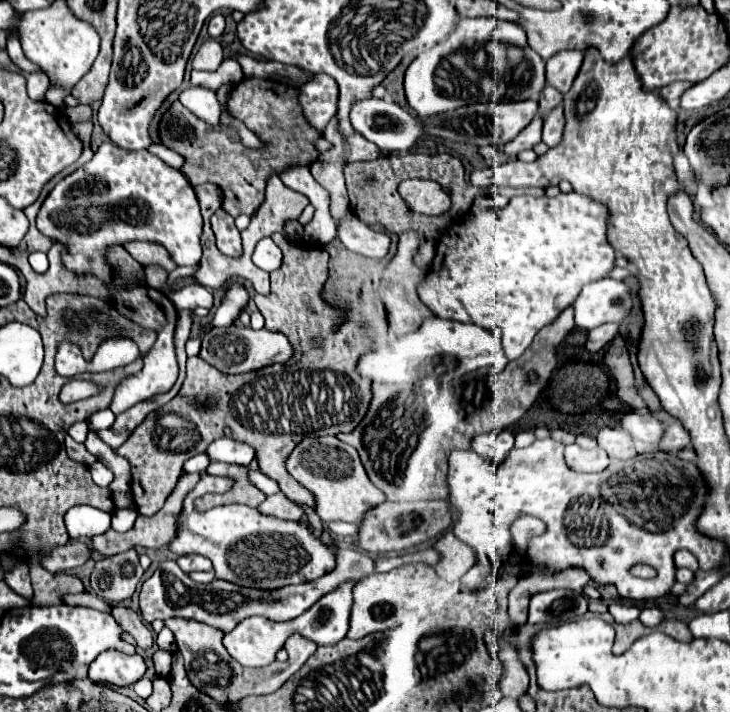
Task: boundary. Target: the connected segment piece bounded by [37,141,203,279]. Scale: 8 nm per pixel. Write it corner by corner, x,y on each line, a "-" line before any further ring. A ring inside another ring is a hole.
103,141
89,163
53,187
39,209
37,227
55,241
69,245
68,268
78,275
93,274
105,279
105,247
123,245
127,241
159,243
178,266
197,265
201,259
199,237
203,219
195,191
185,175
165,165
149,151
127,153
127,149
115,147
111,141
-
75,205
87,205
87,215
79,215
77,219
79,225
87,227
85,233
71,229
63,217
57,217
65,209
71,211
-
107,213
113,213
111,221
107,221

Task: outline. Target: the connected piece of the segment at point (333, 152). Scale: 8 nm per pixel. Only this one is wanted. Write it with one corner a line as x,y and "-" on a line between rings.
335,117
329,121
325,133
327,133
327,141
329,141
333,147
327,149
327,151
323,151
323,153
319,155
319,161
315,161
315,165
311,165
311,171
313,171
313,177
317,179
317,183
323,185
329,192
331,196
331,205
329,205
329,209
331,209
333,221
337,223
337,217
343,217
343,215
349,215
349,213
351,213
345,177
343,177
343,165
345,165
345,163
355,163
355,161
375,161
375,159
381,157
383,153
379,151
379,147
377,147
375,143
367,141
367,139
361,137
359,133
355,133
355,135
349,137
349,139
341,137
341,135
337,133
337,119
335,119

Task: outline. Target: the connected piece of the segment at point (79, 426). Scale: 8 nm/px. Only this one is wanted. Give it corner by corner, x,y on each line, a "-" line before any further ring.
75,423
75,425
71,425
71,429
69,429
69,435
71,435
77,443
85,443
87,433
89,433
89,425
87,425
87,423

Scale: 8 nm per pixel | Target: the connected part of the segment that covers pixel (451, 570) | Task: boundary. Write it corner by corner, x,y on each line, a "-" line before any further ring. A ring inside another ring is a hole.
451,531
445,533
437,543
435,549
443,555
443,559
435,565
435,571
441,579
461,579
475,565
475,549
463,545

